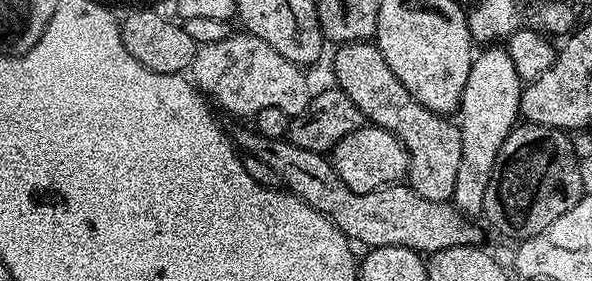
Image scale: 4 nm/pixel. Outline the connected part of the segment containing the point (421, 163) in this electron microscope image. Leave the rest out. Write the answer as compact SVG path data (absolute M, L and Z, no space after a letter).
M371 41L345 43L335 55L335 79L368 124L393 133L407 151L406 182L425 201L446 203L457 185L457 168L461 165L461 133L450 118L431 111L417 101L397 81L397 73L389 69L389 61Z

